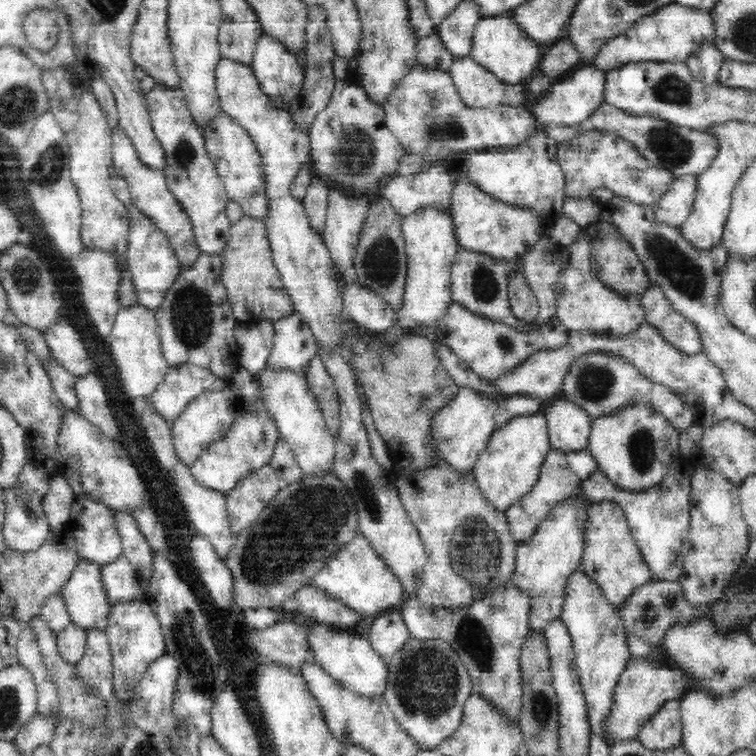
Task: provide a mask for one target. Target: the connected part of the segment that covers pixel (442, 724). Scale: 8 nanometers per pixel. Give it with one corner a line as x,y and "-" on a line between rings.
390,606
389,609
374,616
374,622
368,632
368,641
374,654
385,660
386,674
382,691
386,695
389,710
392,712
398,728
414,741
416,748
432,750
446,736
452,734
452,731
458,726
462,706
472,692
470,677
461,658
446,641
440,639
422,641
409,637
408,630
404,627
402,618
397,615
397,611
398,609
394,606

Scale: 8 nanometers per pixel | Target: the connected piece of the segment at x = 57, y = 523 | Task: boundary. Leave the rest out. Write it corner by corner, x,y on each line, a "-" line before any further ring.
54,475
50,479
50,494
41,498
41,507
50,529
67,529
72,500
72,490
66,486
62,476

